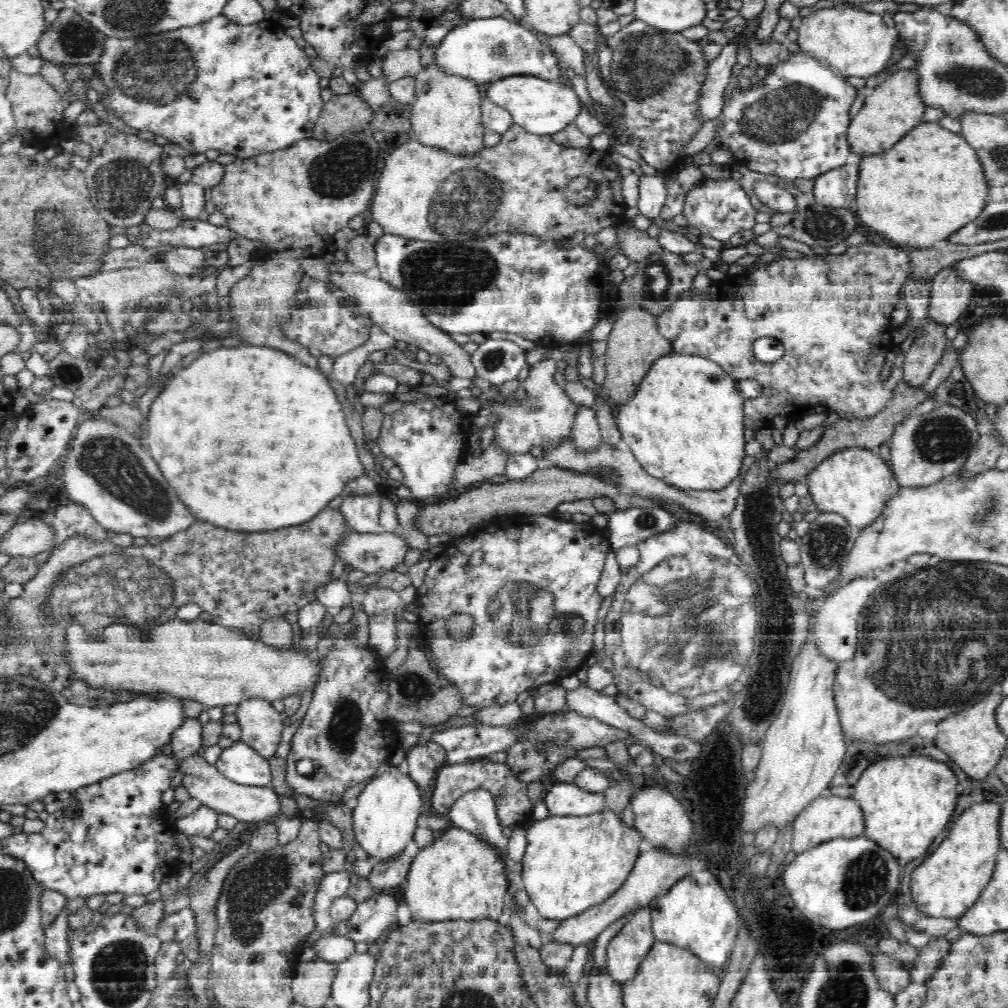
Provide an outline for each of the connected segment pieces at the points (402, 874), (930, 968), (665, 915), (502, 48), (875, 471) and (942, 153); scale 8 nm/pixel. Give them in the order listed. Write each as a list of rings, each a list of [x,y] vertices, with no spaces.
[[[413,841],[396,858],[386,860],[386,862],[373,862],[373,869],[367,876],[369,885],[376,891],[381,891],[382,888],[403,886],[412,861],[420,851],[420,847]]]
[[[943,936],[932,939],[926,946],[918,949],[914,970],[910,971],[911,982],[925,983],[941,970],[946,956],[949,954],[951,942]]]
[[[709,869],[691,871],[671,885],[665,895],[648,904],[652,915],[651,929],[655,940],[669,941],[690,949],[722,975],[740,931],[741,921],[736,905]]]
[[[501,17],[466,19],[462,24],[454,26],[437,44],[434,64],[443,74],[470,79],[483,88],[516,74],[532,74],[544,80],[558,81],[562,72],[557,54],[538,34],[522,27],[518,20],[508,22]]]
[[[848,446],[824,458],[806,477],[809,495],[820,512],[834,512],[851,524],[856,531],[866,528],[879,516],[883,504],[900,490],[889,462],[877,450]]]
[[[938,122],[917,124],[904,138],[880,155],[870,155],[858,161],[859,181],[854,211],[860,222],[884,235],[898,246],[932,249],[935,242],[948,240],[968,222],[975,220],[985,208],[987,182],[979,166],[974,148],[960,134],[943,128]]]

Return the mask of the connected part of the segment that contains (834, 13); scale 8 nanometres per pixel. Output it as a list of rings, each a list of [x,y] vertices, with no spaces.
[[[838,6],[823,8],[812,15],[800,19],[802,24],[797,28],[800,52],[818,59],[822,64],[838,72],[840,76],[870,77],[884,70],[889,60],[893,58],[893,48],[897,40],[890,35],[888,27],[880,14],[860,10],[856,7],[840,8]]]

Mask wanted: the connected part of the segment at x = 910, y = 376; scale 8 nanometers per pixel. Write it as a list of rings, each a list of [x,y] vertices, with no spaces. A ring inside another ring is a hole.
[[[931,318],[921,322],[915,342],[912,346],[905,347],[903,382],[912,388],[920,388],[930,378],[950,342],[944,333],[946,328],[947,325],[938,324]]]

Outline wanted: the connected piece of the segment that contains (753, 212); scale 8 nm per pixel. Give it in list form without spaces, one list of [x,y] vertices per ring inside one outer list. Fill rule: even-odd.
[[[705,178],[687,192],[682,215],[686,216],[688,225],[698,227],[703,234],[728,246],[730,238],[734,234],[751,230],[757,224],[757,213],[758,211],[752,207],[746,191],[738,185],[738,181]]]

